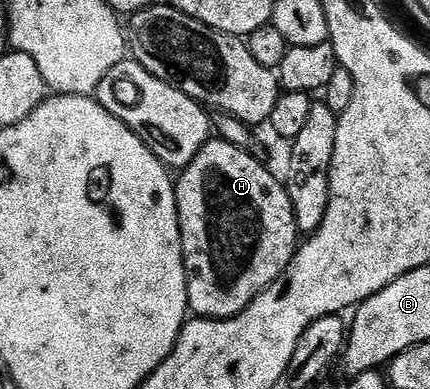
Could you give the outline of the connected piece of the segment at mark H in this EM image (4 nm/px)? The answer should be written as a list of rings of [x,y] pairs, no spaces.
[[[212,137],[201,153],[178,172],[175,200],[187,274],[187,305],[192,316],[236,319],[258,295],[280,279],[300,246],[301,232],[293,213],[293,201],[289,201],[280,176],[278,179],[263,161],[237,145],[229,145],[229,141]]]

